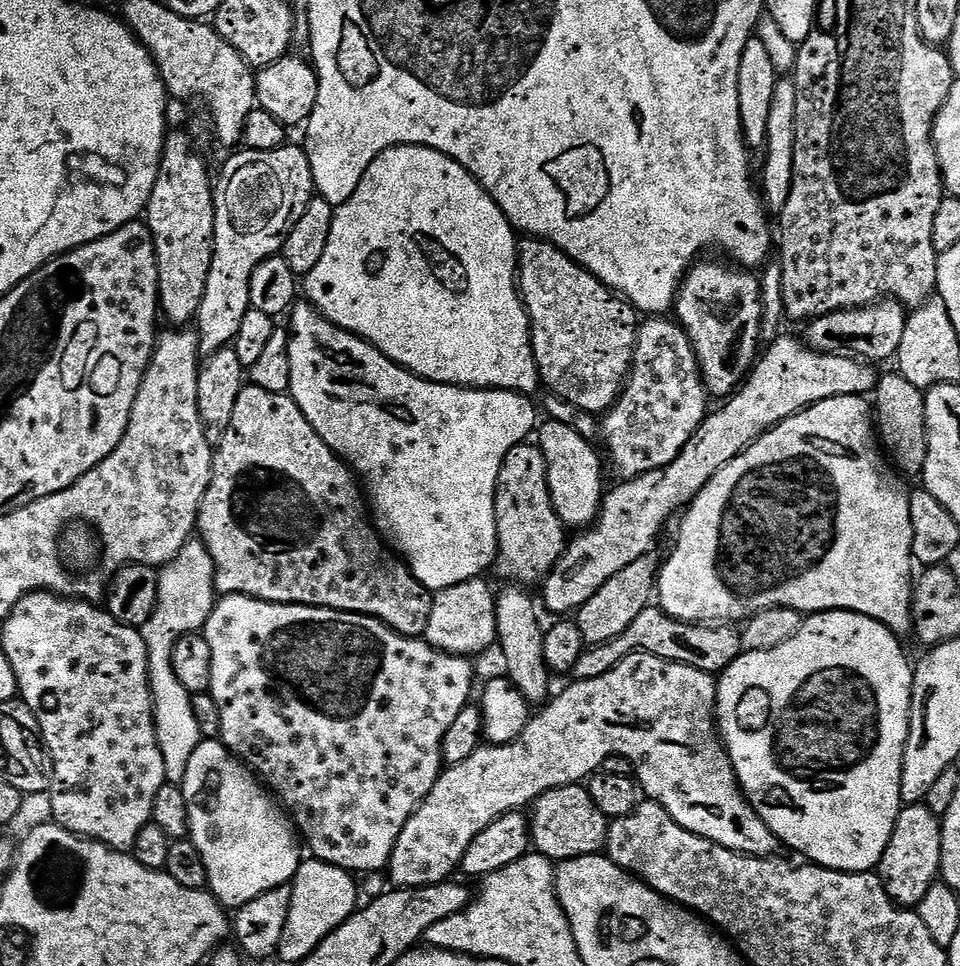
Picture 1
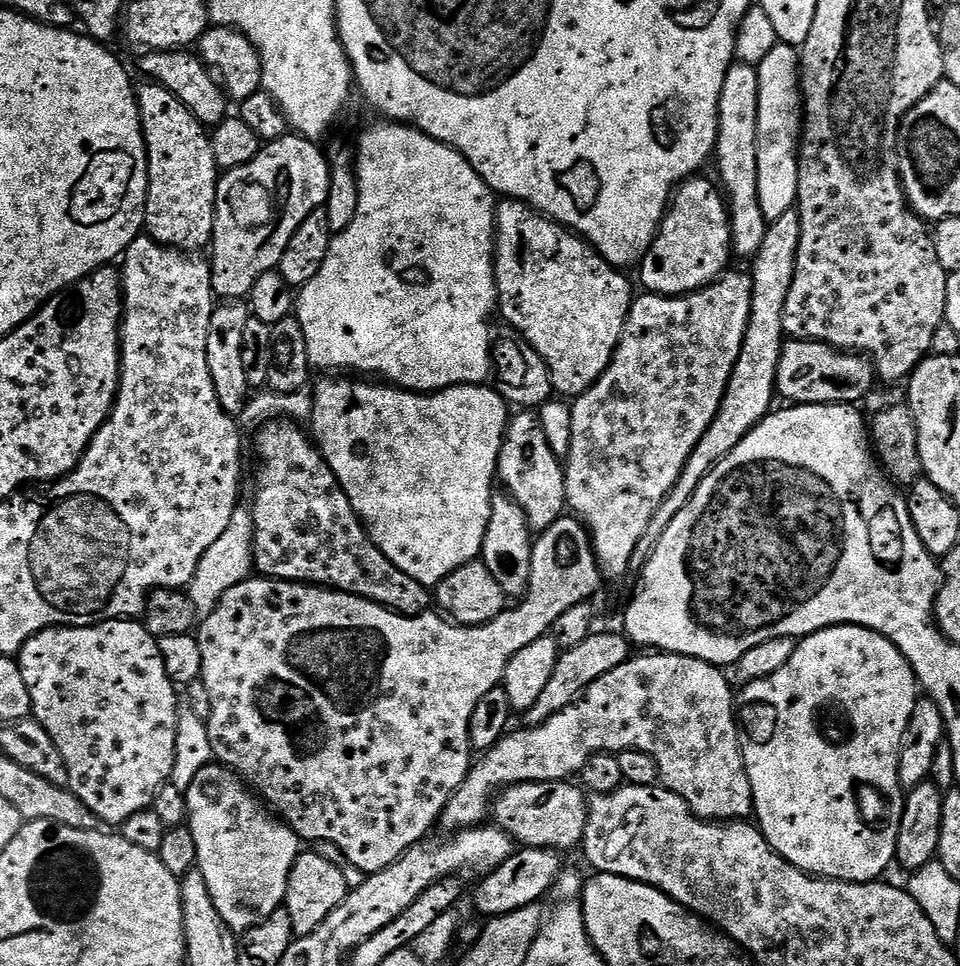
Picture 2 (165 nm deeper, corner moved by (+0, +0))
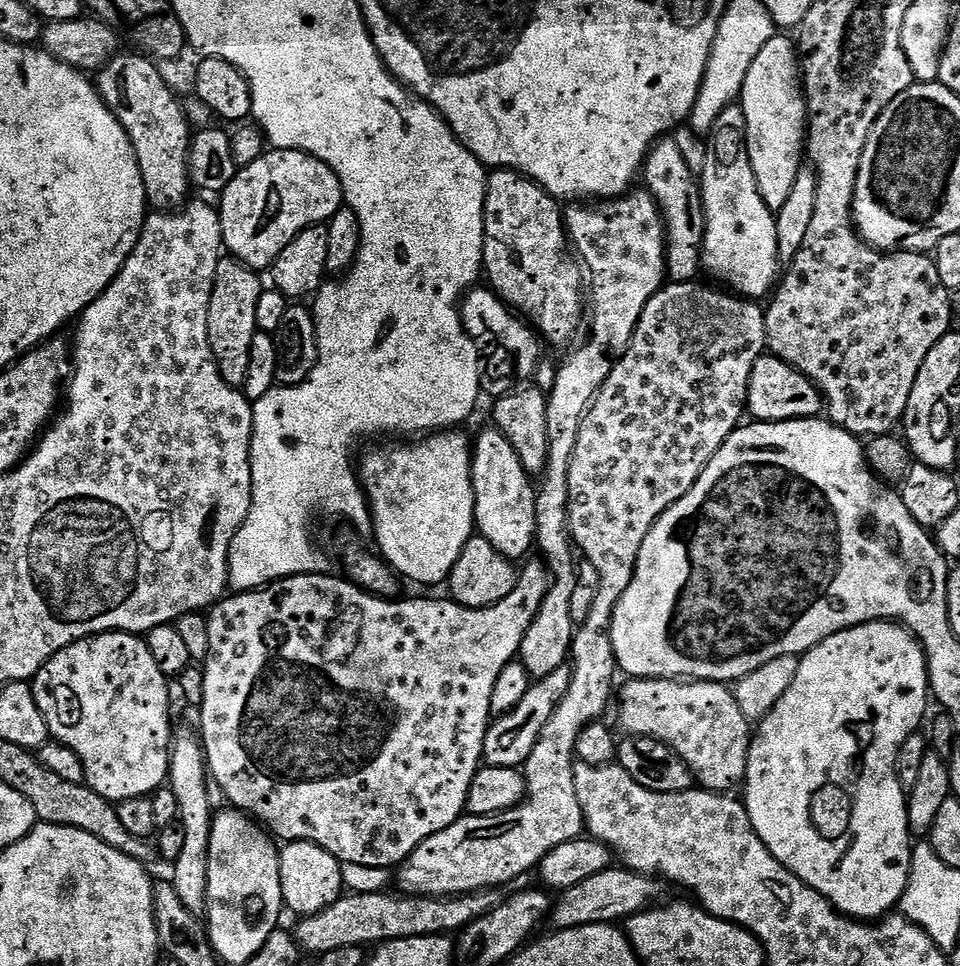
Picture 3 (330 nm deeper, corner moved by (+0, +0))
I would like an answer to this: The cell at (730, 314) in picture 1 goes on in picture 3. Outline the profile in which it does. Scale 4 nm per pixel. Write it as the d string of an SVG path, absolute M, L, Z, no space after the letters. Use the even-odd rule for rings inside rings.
M661 138L652 146L642 169L642 180L645 180L647 191L660 207L664 217L664 231L668 233L668 275L672 282L688 282L702 268L704 251L704 203L700 193L700 181L697 173L692 172L684 152L672 141L672 138Z

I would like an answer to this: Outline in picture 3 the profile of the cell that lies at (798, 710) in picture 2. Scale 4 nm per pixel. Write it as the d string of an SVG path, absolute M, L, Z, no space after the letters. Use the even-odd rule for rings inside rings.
M871 620L869 624L842 630L804 653L800 657L798 674L794 674L794 682L790 682L790 690L786 690L786 694L778 698L778 706L774 706L774 710L770 710L770 714L766 714L766 718L759 721L755 729L742 785L742 803L748 809L750 822L770 854L774 854L774 858L778 858L778 862L790 869L803 884L826 897L843 916L850 916L861 922L879 921L899 905L906 890L914 837L908 828L908 798L906 790L900 785L900 777L896 774L896 759L906 738L913 736L919 729L916 727L923 722L924 715L928 712L928 700L930 704L928 660L924 657L924 647L903 624Z

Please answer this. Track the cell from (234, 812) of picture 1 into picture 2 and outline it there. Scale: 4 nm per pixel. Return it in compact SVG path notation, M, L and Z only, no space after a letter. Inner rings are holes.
M219 762L210 763L200 770L198 772L198 778L194 778L194 782L188 788L186 795L188 797L189 815L186 826L194 834L194 843L198 846L198 870L206 878L206 886L210 886L210 898L214 898L214 906L218 906L218 914L222 914L222 918L228 928L237 934L248 932L254 926L262 923L266 918L270 918L270 914L274 914L282 907L284 895L288 889L288 879L292 873L292 867L294 866L297 856L299 856L302 851L302 841L294 829L288 827L287 823L281 822L279 819L276 819L277 821L272 820L273 813L253 795L249 785L245 784L232 769L225 768L224 765Z

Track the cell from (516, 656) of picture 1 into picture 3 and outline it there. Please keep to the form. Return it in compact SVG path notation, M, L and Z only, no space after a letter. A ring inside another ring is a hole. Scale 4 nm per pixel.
M488 426L488 429L481 434L472 444L472 489L474 490L474 514L476 515L475 531L479 535L486 538L486 542L490 542L490 546L494 546L494 550L498 550L498 554L502 554L506 559L513 562L520 562L529 555L528 551L533 551L536 544L536 494L537 489L534 487L533 477L528 475L527 470L522 466L522 462L518 462L518 454L514 450L514 446L510 446L510 442L506 442L504 435L495 428Z

